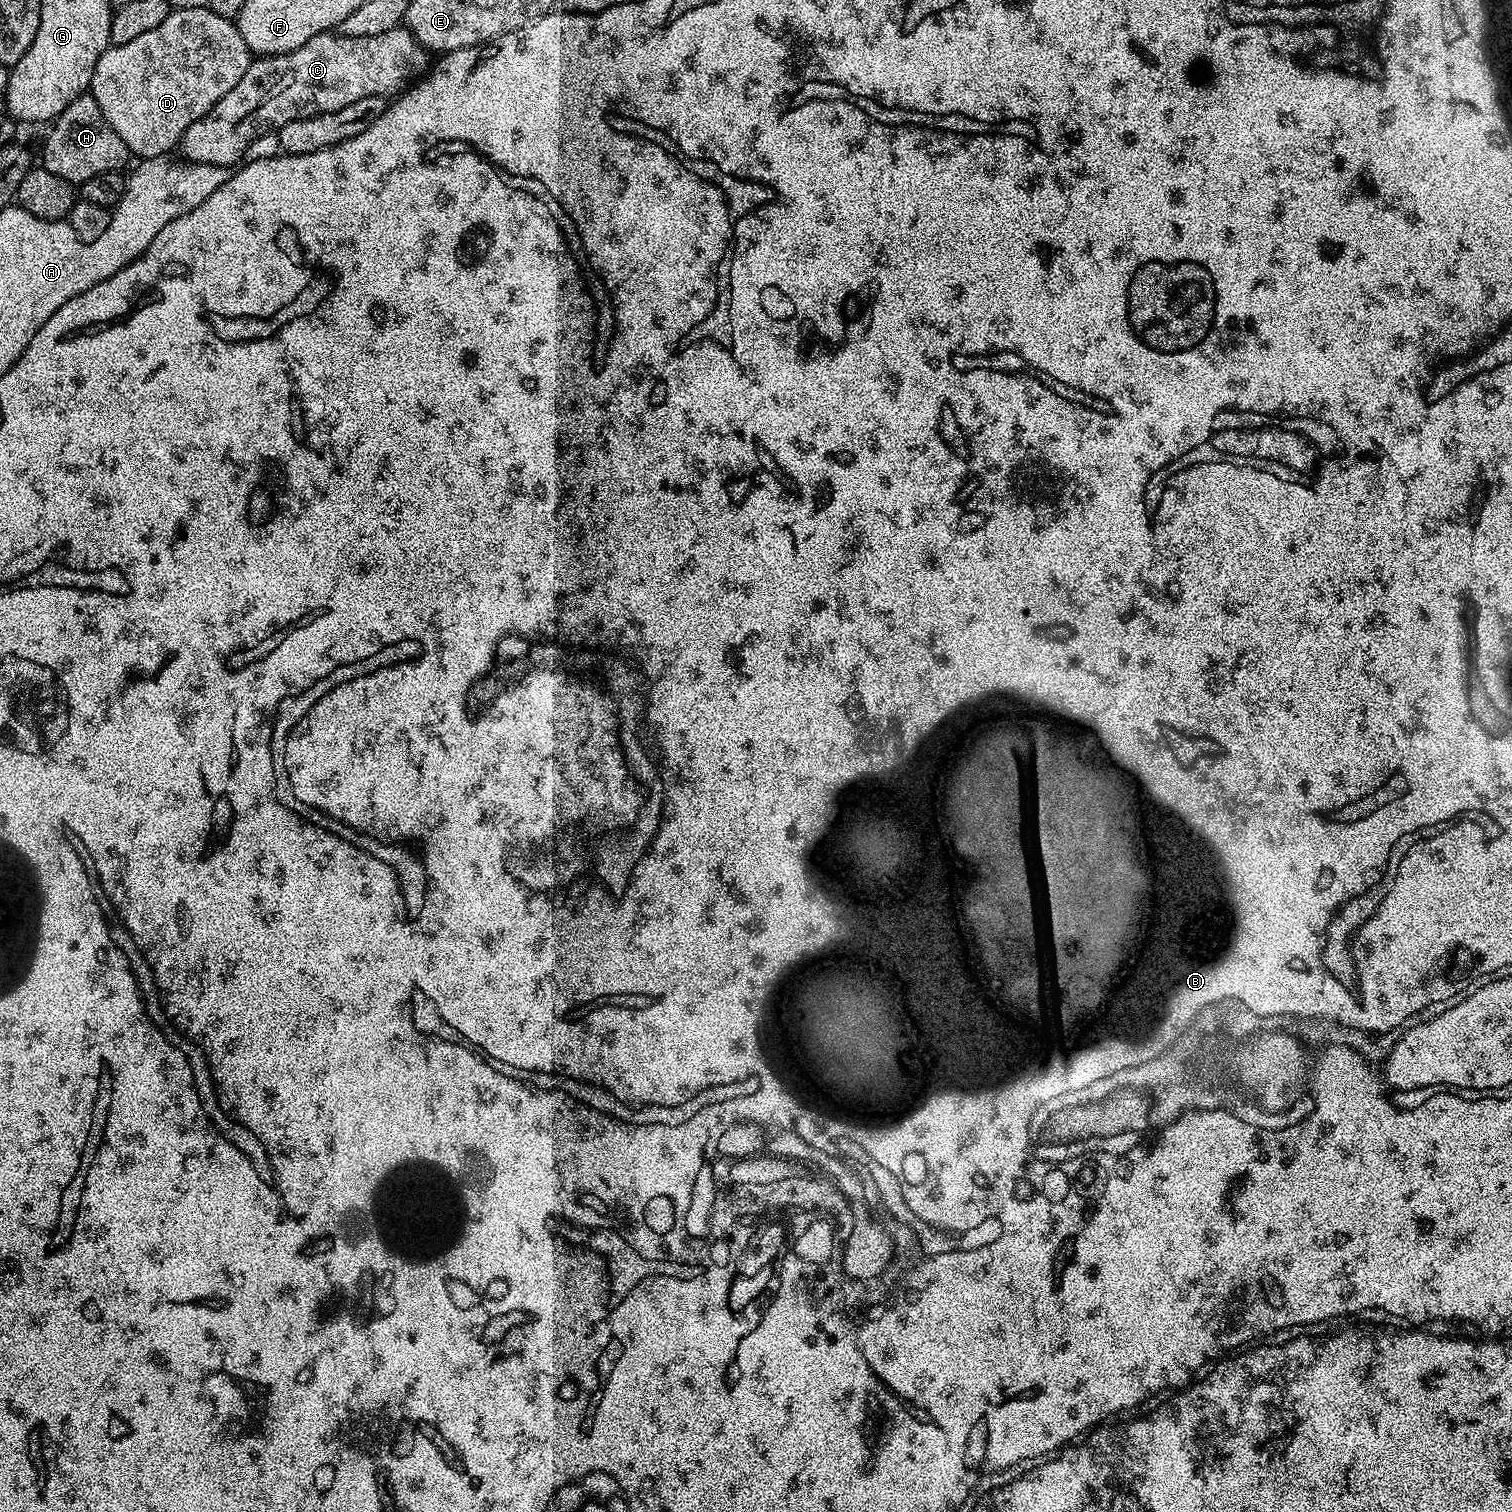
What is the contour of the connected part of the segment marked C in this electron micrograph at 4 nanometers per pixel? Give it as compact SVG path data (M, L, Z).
M404 26L386 30L386 34L374 34L374 38L350 38L341 36L335 31L323 32L310 38L310 42L298 46L298 50L253 59L246 74L242 74L238 86L234 86L234 90L230 90L230 94L219 100L205 116L198 118L194 126L185 130L178 145L179 151L184 151L181 152L183 159L191 163L228 168L244 160L244 151L259 136L275 133L282 126L286 126L286 122L294 122L294 118L310 118L342 110L342 106L350 106L350 102L358 102L358 98L395 97L428 71L430 67L428 59L430 59L428 49L423 48L414 38L414 34Z

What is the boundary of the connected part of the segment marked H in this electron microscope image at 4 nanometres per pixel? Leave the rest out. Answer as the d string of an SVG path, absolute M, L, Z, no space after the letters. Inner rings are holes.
M91 94L74 98L49 128L52 129L44 140L42 167L73 186L84 184L97 174L120 172L123 164L130 160L126 142L122 142L122 138L114 134L114 126L102 118L102 110L98 110L98 102L94 102Z

